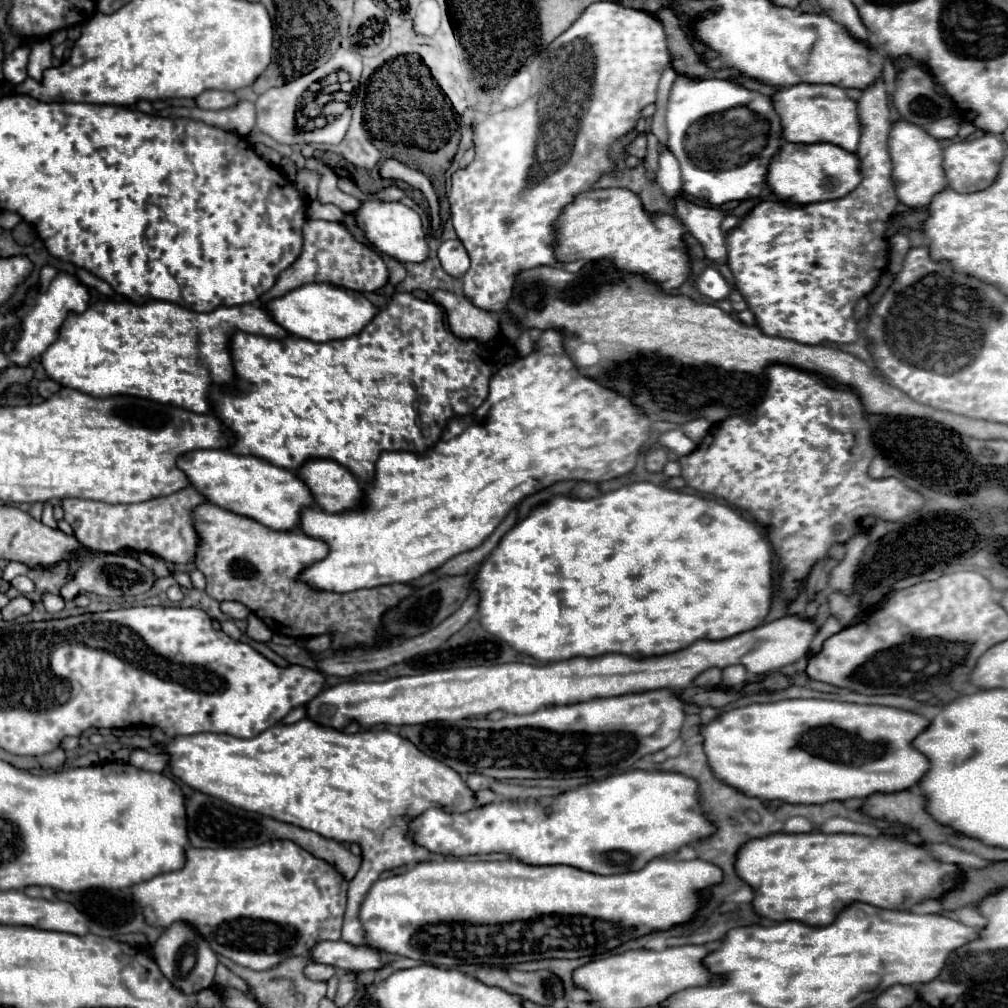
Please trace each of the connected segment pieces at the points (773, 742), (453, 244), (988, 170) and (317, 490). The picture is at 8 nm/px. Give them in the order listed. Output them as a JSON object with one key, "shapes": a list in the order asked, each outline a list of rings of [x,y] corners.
{"shapes":[[[[783,699],[777,703],[753,703],[725,711],[707,725],[699,725],[699,735],[703,737],[703,751],[713,775],[739,793],[763,801],[827,803],[865,799],[877,791],[895,793],[915,785],[929,769],[929,761],[911,747],[911,741],[927,729],[927,725],[929,721],[925,717],[893,707],[827,699]]],[[[459,239],[443,241],[437,255],[445,273],[451,277],[461,277],[469,269],[469,255]]],[[[983,135],[983,137],[973,139],[973,141],[951,143],[943,151],[943,171],[947,177],[947,185],[959,193],[983,189],[997,177],[997,171],[999,171],[1003,157],[1005,157],[1003,143],[995,135]]],[[[309,459],[297,469],[297,477],[309,487],[317,507],[329,513],[355,509],[361,505],[363,487],[337,461]]]]}

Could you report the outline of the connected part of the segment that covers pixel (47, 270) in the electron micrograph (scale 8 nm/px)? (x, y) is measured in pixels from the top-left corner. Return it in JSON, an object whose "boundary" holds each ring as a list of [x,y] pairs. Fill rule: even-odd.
{"boundary":[[[46,265],[41,269],[40,272],[40,284],[41,284],[41,292],[44,293],[49,286],[49,283],[55,278],[57,275],[57,270],[50,266]]]}

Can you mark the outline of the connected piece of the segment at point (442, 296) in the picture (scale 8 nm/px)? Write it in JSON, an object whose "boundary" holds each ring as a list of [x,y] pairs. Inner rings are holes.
{"boundary":[[[437,289],[433,301],[439,303],[447,313],[447,323],[451,333],[459,339],[475,339],[481,345],[491,345],[499,335],[499,321],[495,313],[475,307],[465,295]]]}

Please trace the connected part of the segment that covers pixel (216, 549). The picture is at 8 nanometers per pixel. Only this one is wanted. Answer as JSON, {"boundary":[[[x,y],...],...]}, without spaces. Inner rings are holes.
{"boundary":[[[211,503],[197,505],[191,517],[195,521],[195,533],[199,533],[199,549],[195,551],[193,563],[205,575],[207,595],[219,603],[237,601],[247,605],[275,633],[295,639],[333,633],[333,649],[371,645],[377,635],[379,617],[411,593],[411,589],[401,583],[351,593],[313,591],[295,577],[303,567],[327,555],[323,541],[311,539],[299,529],[269,529],[255,519]]]}

